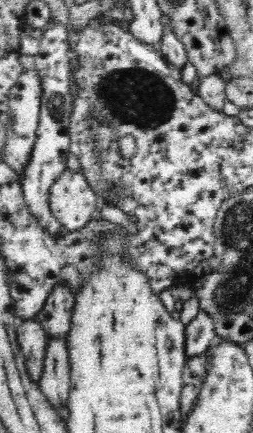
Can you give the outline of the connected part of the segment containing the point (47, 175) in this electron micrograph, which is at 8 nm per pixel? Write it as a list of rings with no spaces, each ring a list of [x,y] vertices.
[[[49,22],[43,28],[39,53],[33,55],[35,58],[35,68],[39,70],[41,81],[44,83],[44,94],[41,100],[39,129],[37,130],[37,141],[28,163],[25,175],[21,181],[21,189],[28,208],[36,217],[38,224],[51,240],[65,235],[65,230],[60,221],[51,213],[49,207],[48,190],[52,183],[66,170],[66,158],[70,154],[69,146],[69,124],[71,121],[71,111],[73,108],[73,96],[69,87],[71,76],[70,68],[70,45],[69,32],[64,24]]]

